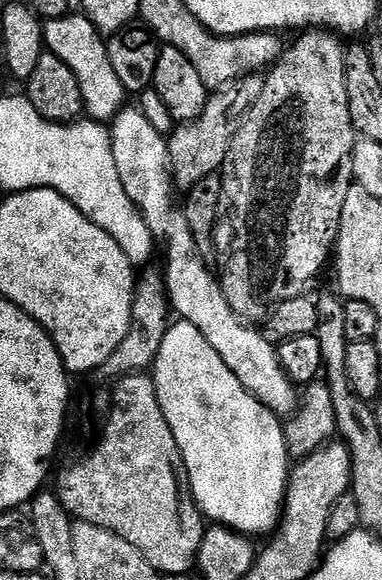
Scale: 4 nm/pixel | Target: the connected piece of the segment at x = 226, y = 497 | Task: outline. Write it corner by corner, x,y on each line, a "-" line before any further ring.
189,321
170,324
163,347
159,347
159,355
153,360
151,376
159,395
159,407
163,407
163,415
167,415
171,435
175,435
181,452
180,464
184,476
185,473
189,476
187,489
193,494
197,508
210,522
225,525
237,533
272,534
283,517
291,468
282,418
245,390
243,383
231,375
231,367
219,359
219,351
215,351
215,347
199,335
199,327

